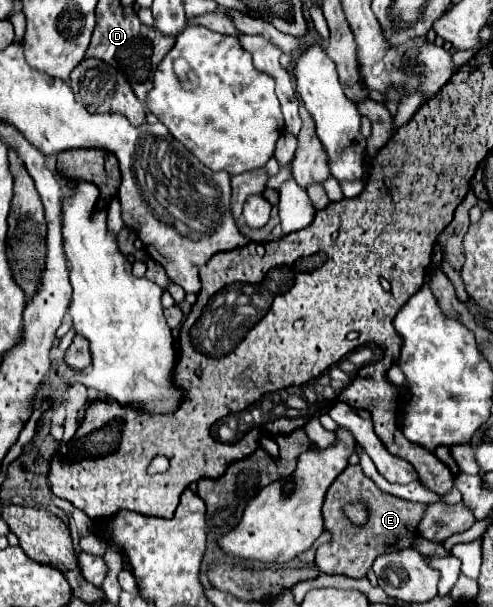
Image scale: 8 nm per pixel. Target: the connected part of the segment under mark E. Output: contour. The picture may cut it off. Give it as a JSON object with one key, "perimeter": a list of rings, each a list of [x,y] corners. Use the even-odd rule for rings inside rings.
{"perimeter":[[[359,464],[347,466],[347,470],[343,470],[335,478],[335,482],[331,484],[325,496],[323,520],[325,520],[325,528],[333,534],[333,538],[329,544],[317,548],[315,564],[325,574],[345,574],[351,578],[363,578],[367,570],[373,566],[373,560],[377,560],[377,556],[413,546],[419,534],[417,524],[421,522],[427,508],[429,504],[411,502],[411,500],[403,500],[387,492],[381,492],[375,486],[375,482],[363,474]],[[345,504],[365,504],[369,512],[369,520],[363,526],[357,526],[351,520],[347,520],[343,512]]]}

